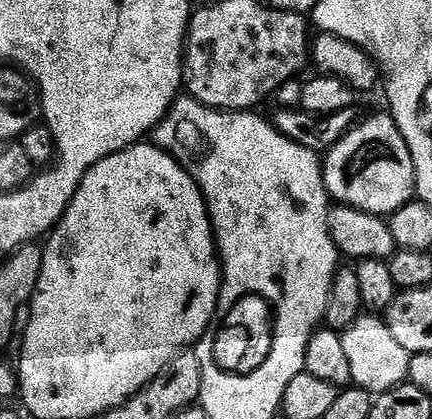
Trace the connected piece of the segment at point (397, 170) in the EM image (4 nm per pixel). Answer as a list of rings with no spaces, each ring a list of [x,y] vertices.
[[[390,112],[362,118],[327,150],[322,162],[327,196],[332,202],[387,219],[416,200],[413,155]]]

